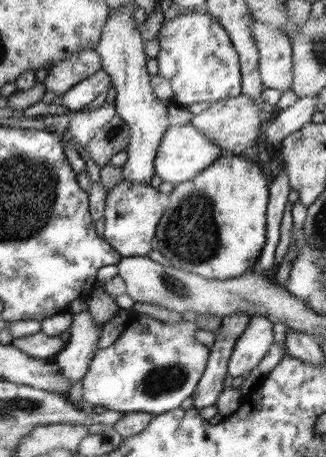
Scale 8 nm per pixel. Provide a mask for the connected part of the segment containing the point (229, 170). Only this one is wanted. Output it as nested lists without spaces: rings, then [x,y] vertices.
[[[223,154],[193,180],[176,184],[165,198],[165,209],[157,225],[155,248],[177,267],[208,279],[225,280],[251,272],[266,243],[267,191],[265,171],[248,155]]]

